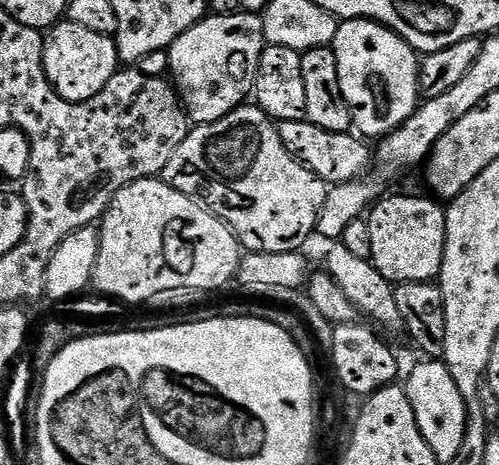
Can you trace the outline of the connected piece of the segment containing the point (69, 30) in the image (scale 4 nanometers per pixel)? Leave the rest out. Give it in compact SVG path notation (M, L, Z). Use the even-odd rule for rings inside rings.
M60 21L46 32L43 40L43 68L47 79L55 86L55 92L70 103L84 103L105 85L120 70L121 60L114 38L110 35L93 33L93 29L84 29L81 25L73 25Z

